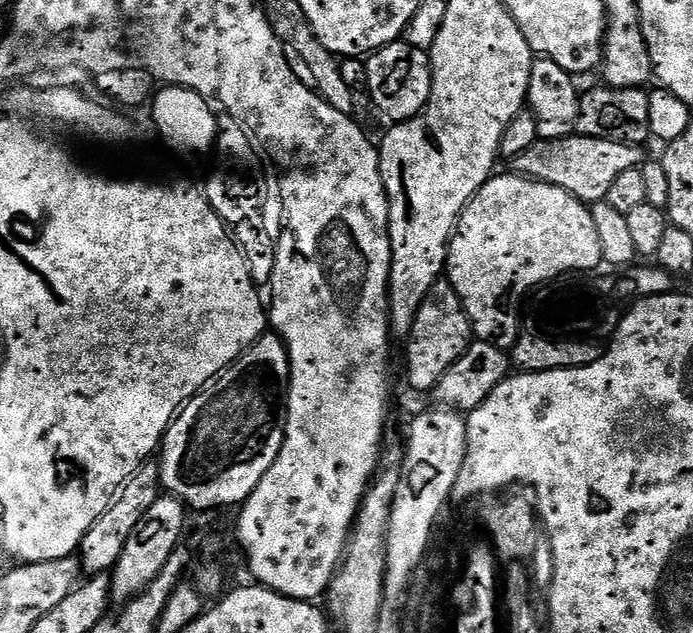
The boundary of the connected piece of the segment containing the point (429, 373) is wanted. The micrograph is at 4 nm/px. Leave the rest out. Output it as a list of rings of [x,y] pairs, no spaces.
[[[447,278],[436,281],[430,294],[426,294],[426,302],[418,310],[414,318],[412,335],[407,337],[408,344],[408,384],[416,392],[431,393],[433,388],[442,382],[442,374],[462,358],[462,354],[473,343],[472,322],[464,313],[460,295]]]

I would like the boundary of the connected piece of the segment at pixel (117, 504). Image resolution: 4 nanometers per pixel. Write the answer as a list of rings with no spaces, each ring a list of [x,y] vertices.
[[[149,462],[143,464],[135,474],[128,479],[122,491],[113,500],[112,504],[94,522],[86,534],[86,538],[80,544],[78,556],[82,561],[85,575],[105,575],[115,568],[118,558],[122,558],[122,550],[126,550],[126,542],[130,542],[130,534],[138,530],[138,522],[146,518],[146,510],[154,506],[160,488],[159,463]]]

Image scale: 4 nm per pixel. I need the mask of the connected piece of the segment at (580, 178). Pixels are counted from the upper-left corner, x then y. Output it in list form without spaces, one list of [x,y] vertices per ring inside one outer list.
[[[567,136],[561,140],[537,139],[530,150],[511,157],[511,171],[518,176],[541,180],[550,186],[566,190],[574,198],[589,206],[607,201],[608,191],[614,178],[619,178],[625,170],[641,167],[645,163],[645,149],[635,144],[606,142],[602,138],[589,136]]]

